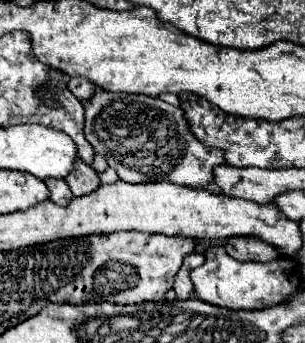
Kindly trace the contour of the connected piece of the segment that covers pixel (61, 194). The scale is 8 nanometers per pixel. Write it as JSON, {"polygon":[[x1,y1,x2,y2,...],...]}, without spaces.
{"polygon":[[46,180,46,186,50,190,50,200,60,206,66,206,74,198,64,180]]}

